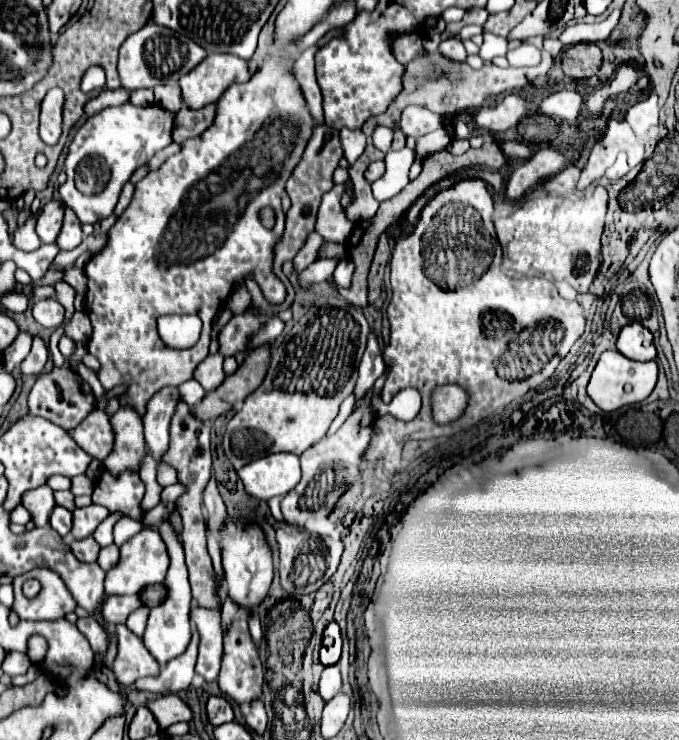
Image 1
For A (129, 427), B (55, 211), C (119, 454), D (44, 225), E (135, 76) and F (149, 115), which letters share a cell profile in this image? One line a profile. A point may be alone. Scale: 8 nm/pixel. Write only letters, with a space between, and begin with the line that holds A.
A C
B D
E
F

